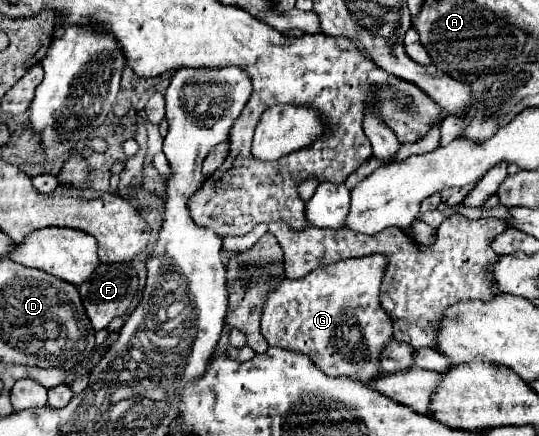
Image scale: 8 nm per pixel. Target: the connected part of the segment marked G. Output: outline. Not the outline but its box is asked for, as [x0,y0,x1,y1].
[261,255,393,385]

